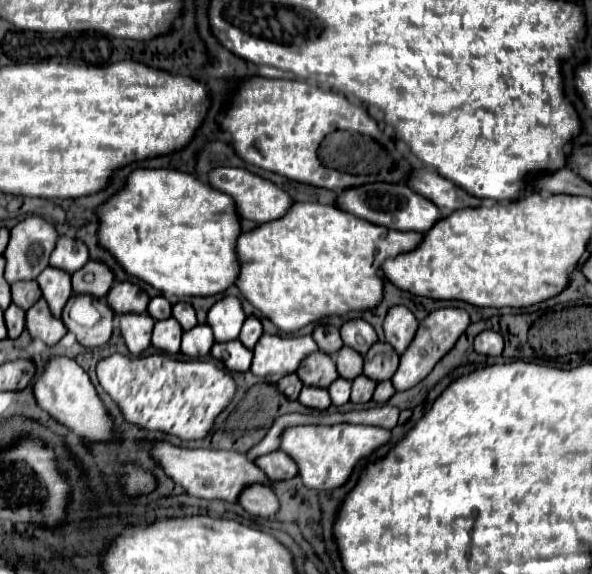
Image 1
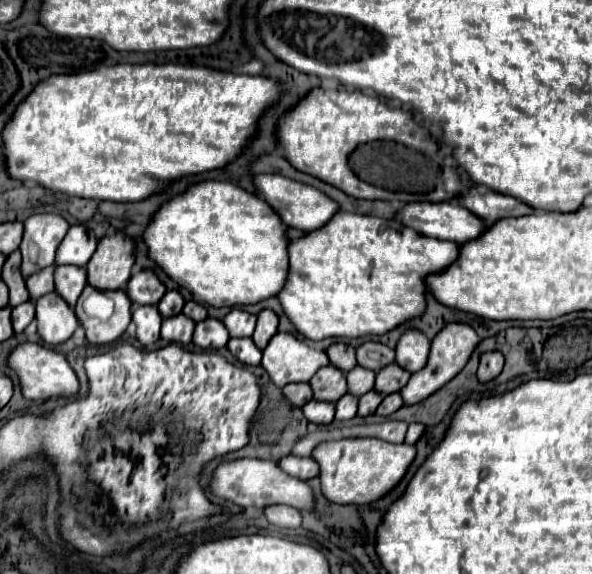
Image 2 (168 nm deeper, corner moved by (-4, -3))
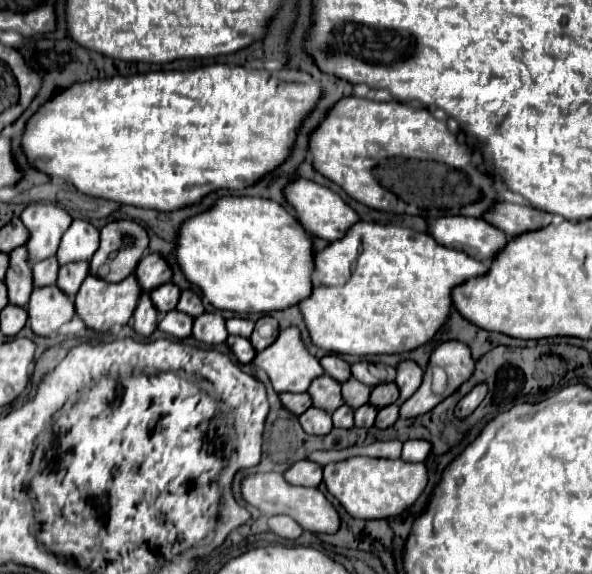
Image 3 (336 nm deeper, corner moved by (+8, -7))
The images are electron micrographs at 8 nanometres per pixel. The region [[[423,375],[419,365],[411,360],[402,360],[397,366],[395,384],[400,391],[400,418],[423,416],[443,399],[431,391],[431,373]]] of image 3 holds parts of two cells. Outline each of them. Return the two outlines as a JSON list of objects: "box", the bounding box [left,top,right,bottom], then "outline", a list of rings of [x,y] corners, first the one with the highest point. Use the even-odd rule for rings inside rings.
[{"box":[395,360,423,403],"outline":[[[402,360],[397,366],[395,384],[400,391],[401,403],[410,399],[420,389],[423,375],[419,365],[411,360]]]},{"box":[400,371,443,419],"outline":[[[427,371],[420,389],[410,399],[400,404],[400,418],[412,419],[423,416],[425,413],[432,411],[442,399],[443,397],[437,397],[431,391],[431,373]]]}]

